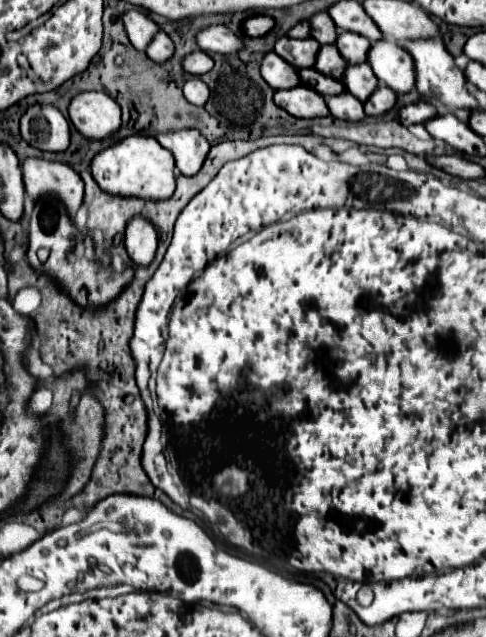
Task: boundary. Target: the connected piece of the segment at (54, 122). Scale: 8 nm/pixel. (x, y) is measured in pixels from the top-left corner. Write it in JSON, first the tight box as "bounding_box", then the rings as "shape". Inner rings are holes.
{"bounding_box":[21,105,69,153],"shape":[[[51,105],[29,107],[21,117],[21,137],[41,151],[61,153],[69,147],[67,119]]]}

